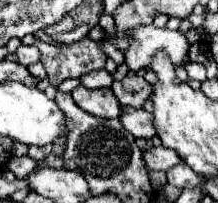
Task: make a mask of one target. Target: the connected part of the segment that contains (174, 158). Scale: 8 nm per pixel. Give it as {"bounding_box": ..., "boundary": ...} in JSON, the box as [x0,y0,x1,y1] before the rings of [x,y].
{"bounding_box":[143,147,181,171],"boundary":[[[149,147],[147,151],[143,151],[143,159],[145,159],[147,171],[167,171],[177,163],[181,163],[179,155],[167,147]]]}

